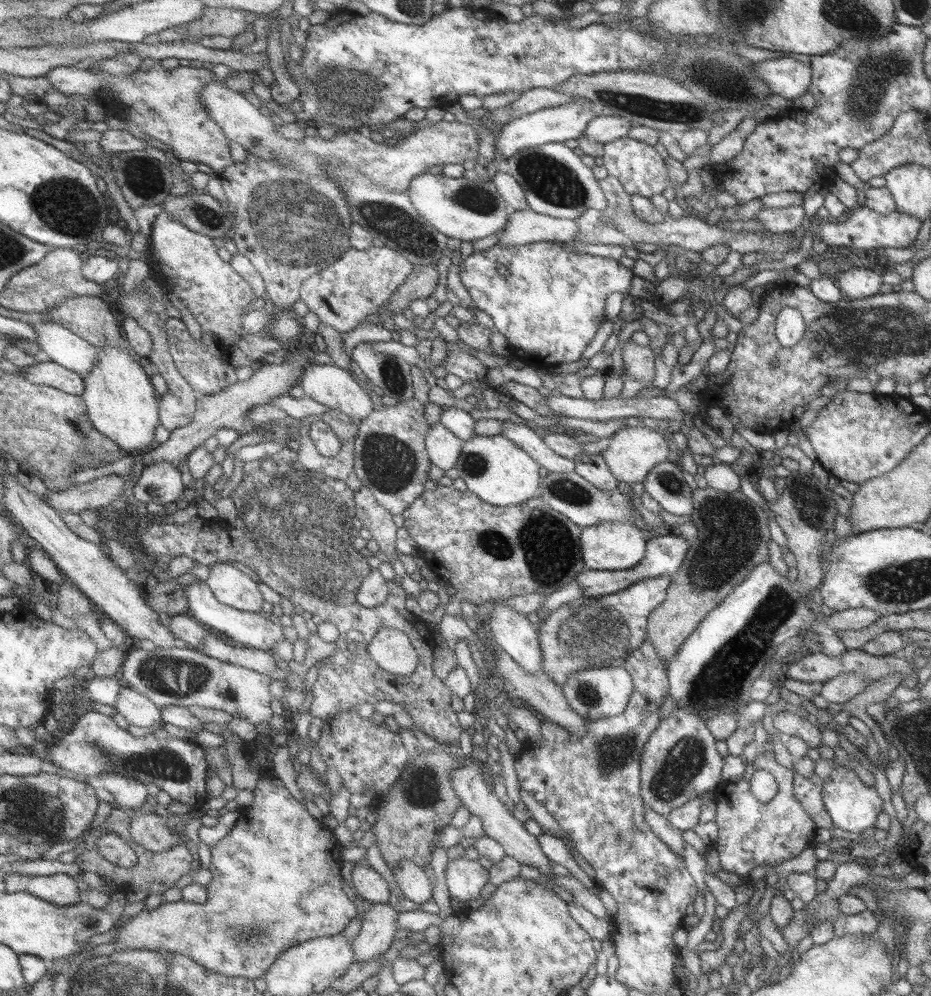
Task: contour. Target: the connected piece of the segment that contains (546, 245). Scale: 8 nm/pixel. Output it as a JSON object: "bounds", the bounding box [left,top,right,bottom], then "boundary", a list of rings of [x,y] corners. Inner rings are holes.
{"bounds":[461,242,633,368],"boundary":[[[535,242],[532,244],[525,244],[524,246],[507,246],[502,248],[497,244],[489,248],[488,250],[483,250],[482,252],[474,252],[470,255],[465,262],[461,265],[461,278],[463,284],[467,287],[467,290],[472,297],[473,303],[482,312],[490,315],[494,322],[494,326],[504,335],[504,338],[508,341],[512,353],[516,357],[521,357],[524,359],[537,358],[541,362],[547,362],[552,368],[557,368],[558,365],[568,362],[579,361],[582,352],[596,334],[600,325],[605,322],[605,300],[613,292],[620,292],[620,294],[628,295],[630,292],[630,286],[632,284],[633,272],[632,269],[622,266],[617,260],[612,260],[611,258],[602,258],[601,256],[590,256],[590,254],[578,254],[575,252],[574,248],[568,246],[568,243],[564,242]],[[504,265],[504,270],[506,270],[506,276],[503,277],[498,273],[498,266]]]}

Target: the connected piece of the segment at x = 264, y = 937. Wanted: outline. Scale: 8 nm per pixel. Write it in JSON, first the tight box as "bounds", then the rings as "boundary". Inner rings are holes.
{"bounds":[114,778,362,980],"boundary":[[[262,778],[258,788],[255,790],[255,803],[248,807],[248,812],[242,814],[238,826],[232,829],[222,842],[220,842],[213,851],[213,860],[210,868],[215,874],[212,884],[209,884],[207,890],[209,899],[204,904],[198,904],[188,901],[163,902],[159,907],[152,910],[144,909],[136,916],[127,920],[117,932],[114,941],[117,943],[117,951],[125,950],[153,950],[156,952],[173,952],[174,954],[185,954],[192,957],[198,964],[205,966],[208,970],[222,974],[224,976],[234,976],[236,978],[247,978],[248,980],[258,980],[265,978],[273,964],[293,946],[298,946],[304,942],[326,936],[336,936],[342,934],[349,928],[349,923],[362,914],[356,906],[356,901],[348,896],[344,890],[344,876],[342,876],[343,851],[345,846],[340,844],[334,831],[334,823],[331,820],[322,818],[314,807],[308,802],[302,803],[292,795],[292,792],[286,788],[281,779]]]}

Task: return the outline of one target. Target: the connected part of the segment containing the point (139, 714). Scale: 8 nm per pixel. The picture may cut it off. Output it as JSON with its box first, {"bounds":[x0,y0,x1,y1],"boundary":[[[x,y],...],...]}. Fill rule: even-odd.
{"bounds":[114,686,167,729],"boundary":[[[124,686],[124,690],[122,690],[114,708],[126,718],[129,724],[154,729],[164,727],[167,724],[162,718],[162,709],[148,696],[133,690],[131,686]]]}

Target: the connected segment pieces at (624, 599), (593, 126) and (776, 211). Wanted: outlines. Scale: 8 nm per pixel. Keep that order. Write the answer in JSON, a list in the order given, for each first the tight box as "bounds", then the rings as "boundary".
[{"bounds":[536,578,672,686],"boundary":[[[646,578],[617,594],[600,598],[582,596],[554,612],[536,611],[542,670],[558,686],[570,673],[586,667],[620,667],[628,655],[644,644],[650,612],[662,605],[672,578]]]},{"bounds":[584,115,633,145],"boundary":[[[598,115],[588,122],[584,134],[589,141],[606,145],[628,136],[633,126],[630,121],[620,116]]]},{"bounds":[753,205,804,235],"boundary":[[[801,205],[786,208],[764,207],[754,216],[753,220],[760,222],[762,226],[766,226],[770,233],[781,235],[792,233],[802,227],[804,217],[804,208]]]}]

